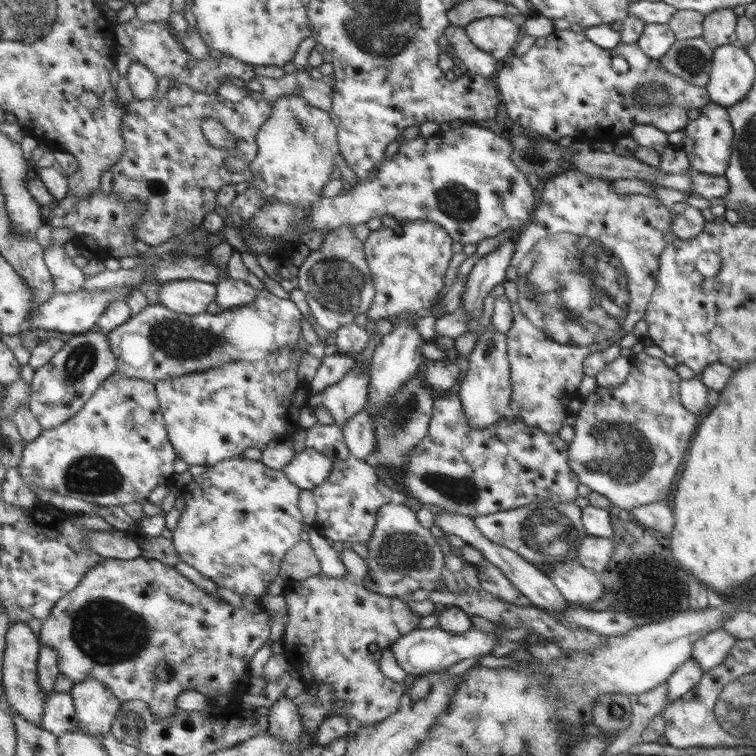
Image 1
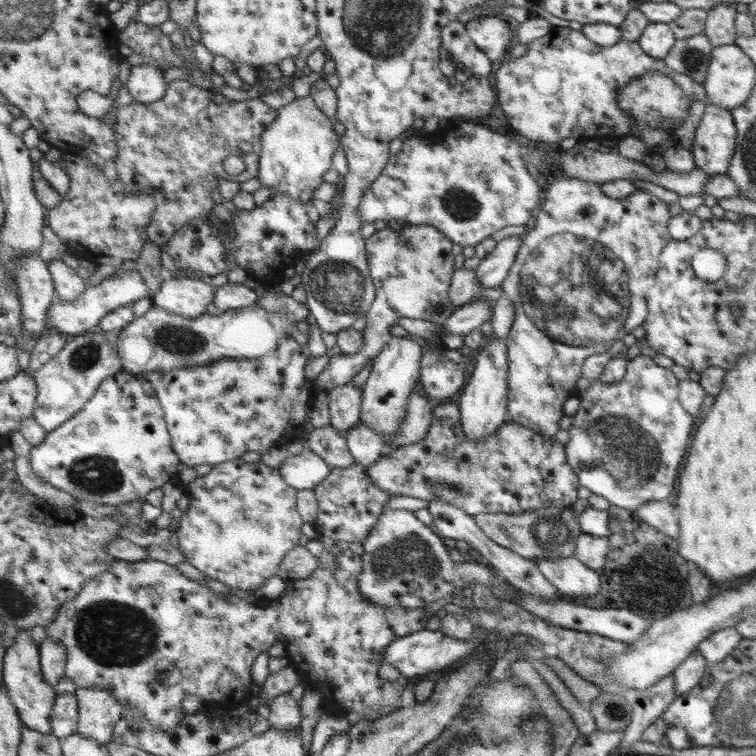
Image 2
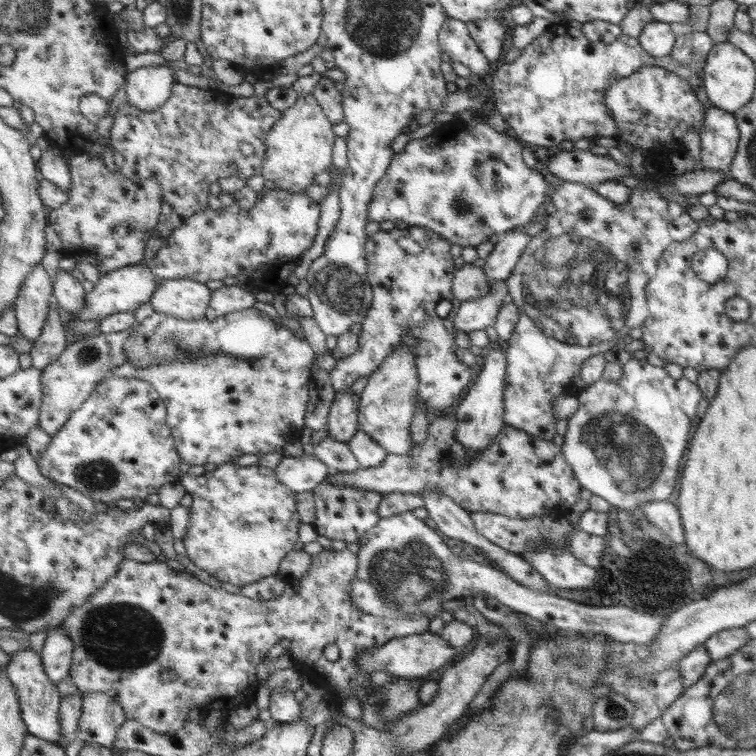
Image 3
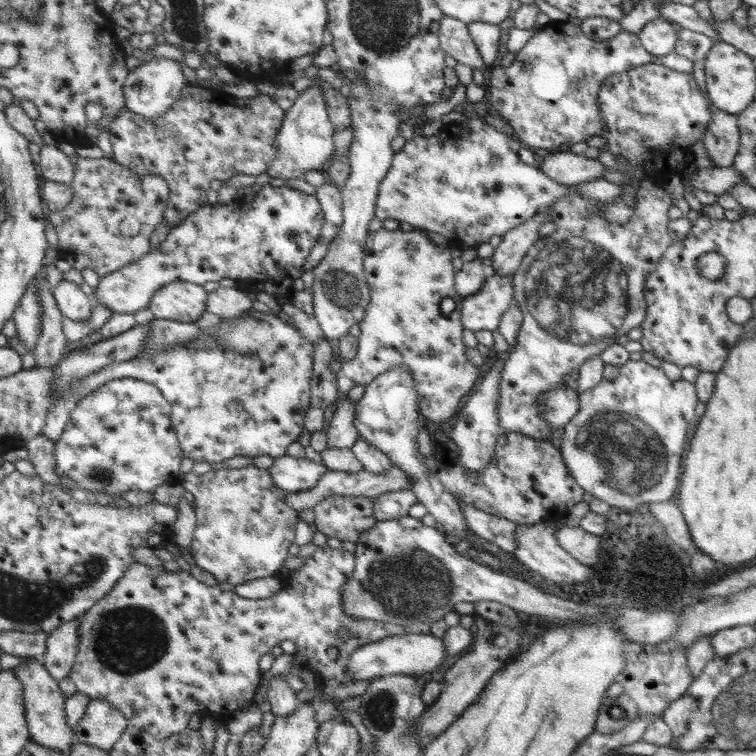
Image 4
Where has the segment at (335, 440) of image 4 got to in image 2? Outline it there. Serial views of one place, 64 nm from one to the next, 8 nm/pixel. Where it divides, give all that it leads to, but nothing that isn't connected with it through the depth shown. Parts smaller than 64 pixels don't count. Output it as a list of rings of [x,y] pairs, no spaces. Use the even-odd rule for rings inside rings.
[[[353,378],[349,384],[327,392],[327,400],[331,408],[331,426],[347,436],[349,430],[353,430],[361,420],[365,406],[365,384],[357,384]]]

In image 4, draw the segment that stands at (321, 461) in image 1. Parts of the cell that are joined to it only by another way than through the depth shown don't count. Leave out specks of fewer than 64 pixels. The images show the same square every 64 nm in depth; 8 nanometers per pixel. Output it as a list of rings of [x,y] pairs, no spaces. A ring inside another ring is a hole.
[[[291,456],[277,458],[275,466],[271,468],[271,476],[277,482],[277,486],[291,494],[315,490],[315,486],[327,472],[331,470],[323,462],[317,464],[307,458],[291,458]]]

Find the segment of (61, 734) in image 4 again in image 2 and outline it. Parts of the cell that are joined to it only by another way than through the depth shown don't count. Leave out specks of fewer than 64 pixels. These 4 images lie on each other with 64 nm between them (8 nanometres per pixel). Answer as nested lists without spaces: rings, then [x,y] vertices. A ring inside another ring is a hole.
[[[29,628],[13,630],[13,638],[15,638],[15,644],[7,646],[7,658],[5,658],[5,688],[9,690],[13,706],[17,706],[21,720],[29,728],[35,728],[39,732],[53,732],[51,716],[53,716],[53,708],[57,704],[57,690],[53,686],[49,686],[47,678],[43,678],[41,646],[37,644],[37,640]]]

